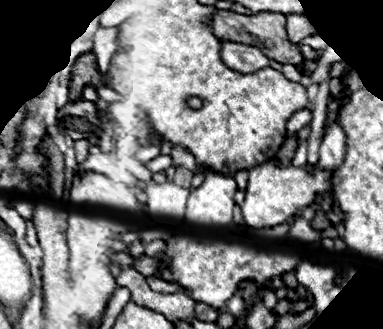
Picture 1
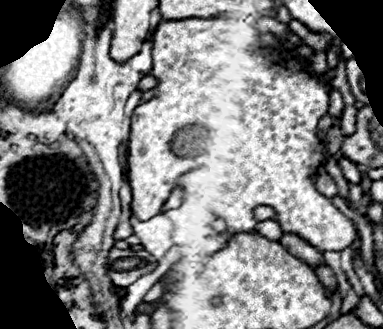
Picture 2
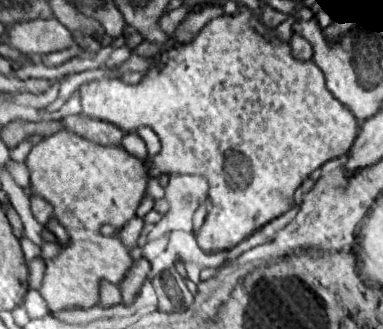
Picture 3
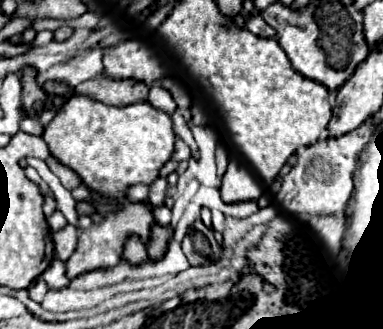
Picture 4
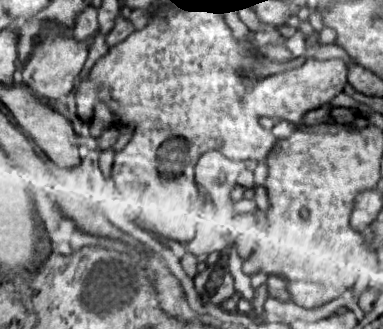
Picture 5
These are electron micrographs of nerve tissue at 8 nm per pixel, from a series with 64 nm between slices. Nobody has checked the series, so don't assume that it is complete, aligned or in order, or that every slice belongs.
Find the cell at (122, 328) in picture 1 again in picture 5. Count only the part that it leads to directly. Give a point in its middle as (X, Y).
(51, 71)

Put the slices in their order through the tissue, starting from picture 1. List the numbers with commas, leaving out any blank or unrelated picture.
1, 5, 2, 3, 4

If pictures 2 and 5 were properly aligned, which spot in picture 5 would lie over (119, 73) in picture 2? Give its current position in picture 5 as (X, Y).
(77, 166)

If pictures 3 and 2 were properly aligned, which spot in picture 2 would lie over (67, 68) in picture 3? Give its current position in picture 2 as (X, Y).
(370, 234)

